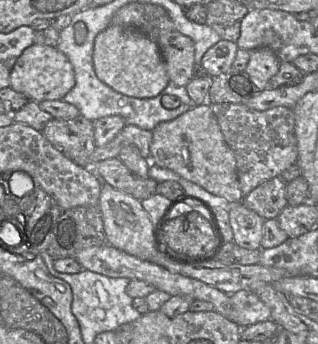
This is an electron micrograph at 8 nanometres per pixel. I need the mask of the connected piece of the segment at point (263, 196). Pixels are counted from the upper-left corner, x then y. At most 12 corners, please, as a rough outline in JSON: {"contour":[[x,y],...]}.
{"contour":[[274,177],[242,203],[264,220],[288,205],[287,183]]}

